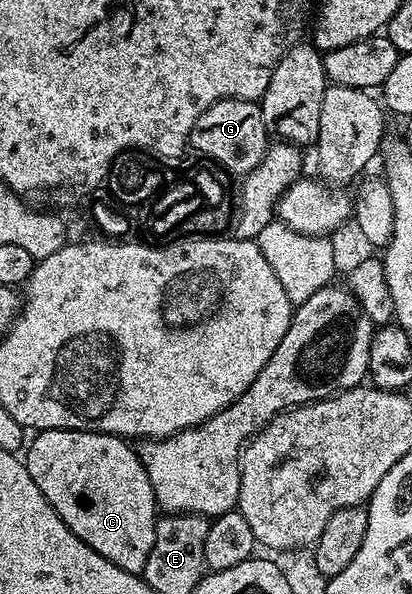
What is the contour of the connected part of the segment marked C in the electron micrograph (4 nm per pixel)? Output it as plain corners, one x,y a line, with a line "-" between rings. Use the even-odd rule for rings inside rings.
52,429
40,431
34,438
25,451
29,477
37,481
37,489
41,489
61,521
65,521
65,525
69,525
74,535
81,537
89,549
101,553
105,561
113,561
113,565
142,576
145,561
149,561
149,549
153,549
157,504
149,473
145,473
138,450
126,438
103,435
100,431

